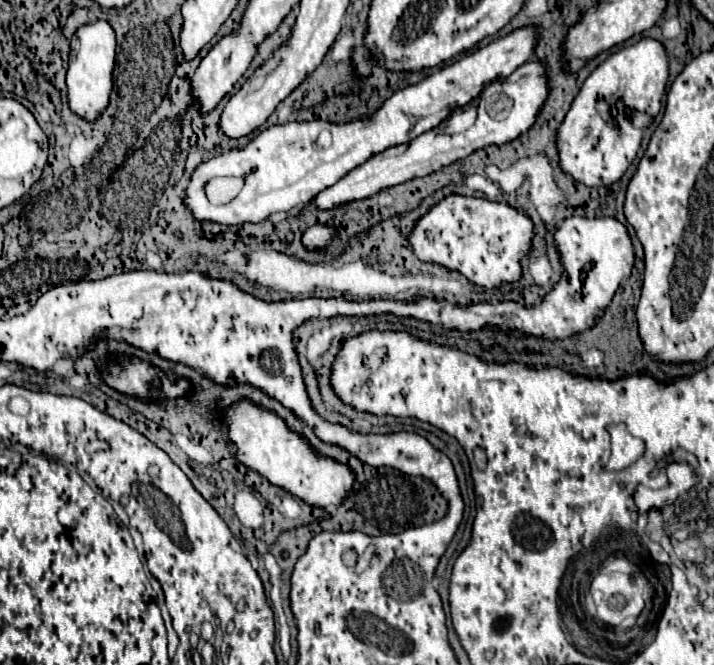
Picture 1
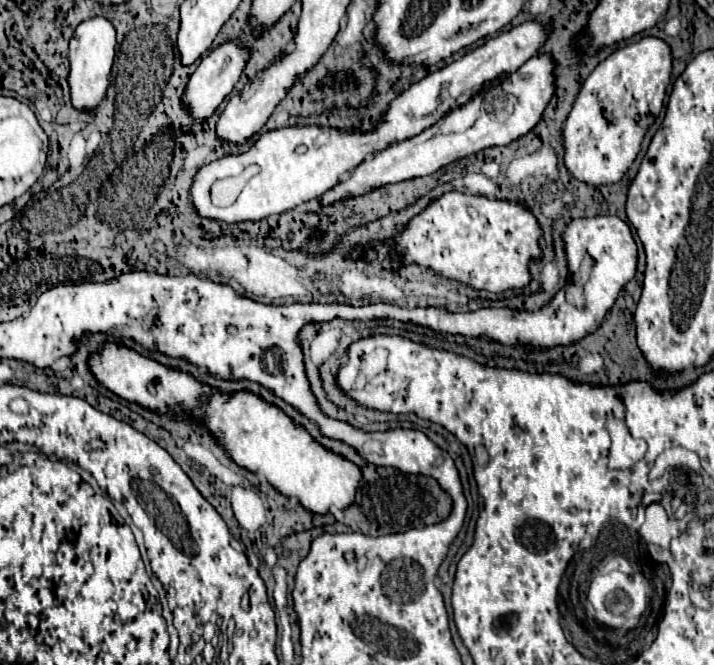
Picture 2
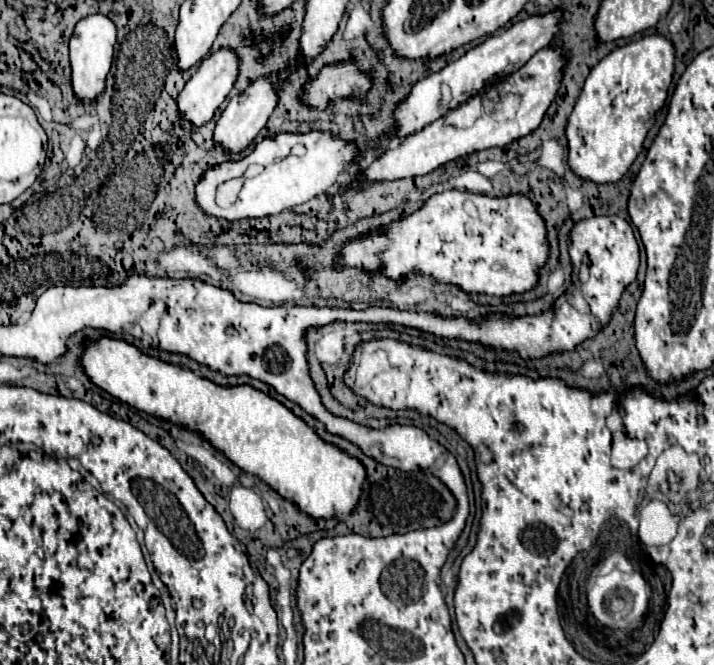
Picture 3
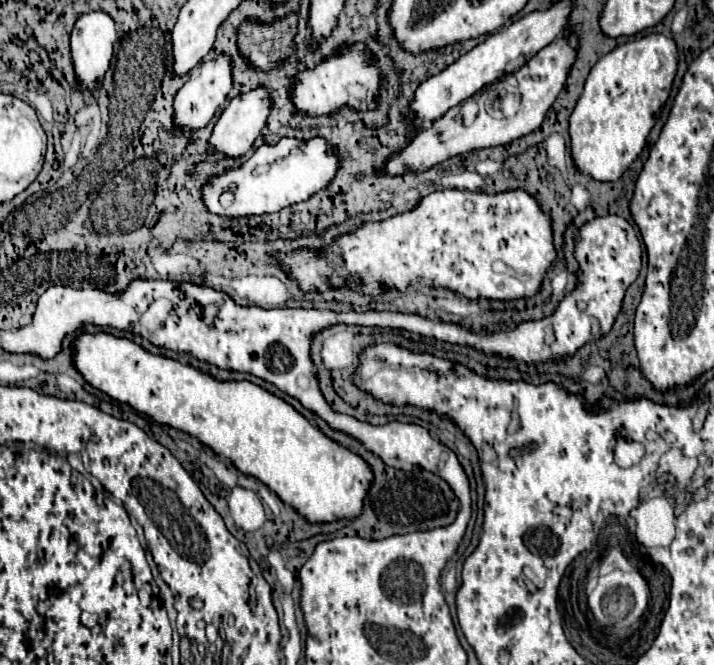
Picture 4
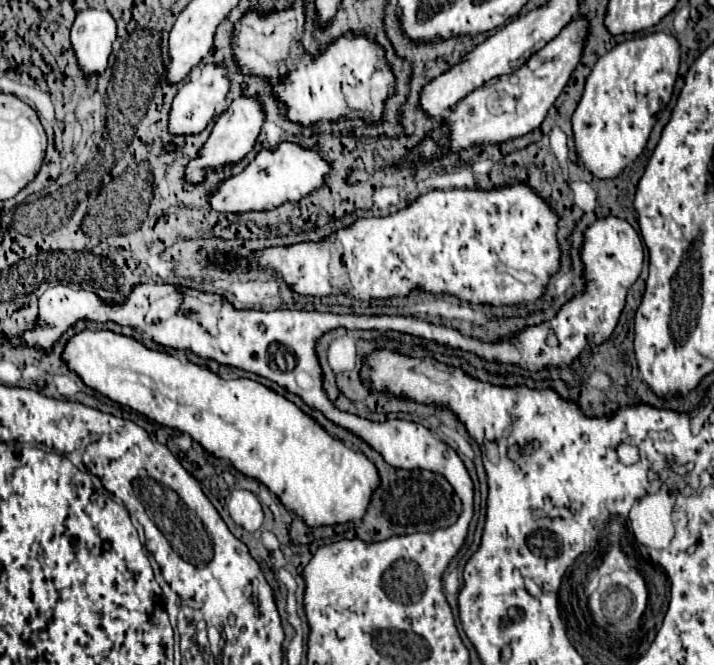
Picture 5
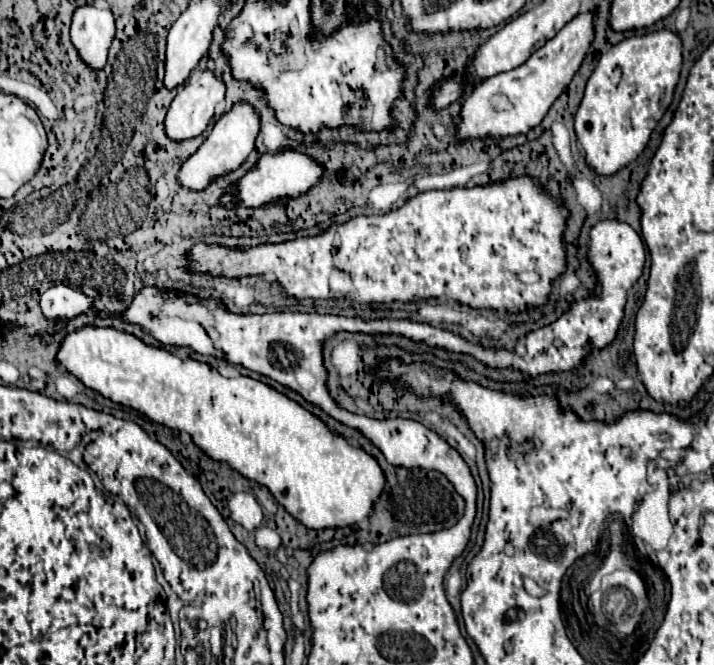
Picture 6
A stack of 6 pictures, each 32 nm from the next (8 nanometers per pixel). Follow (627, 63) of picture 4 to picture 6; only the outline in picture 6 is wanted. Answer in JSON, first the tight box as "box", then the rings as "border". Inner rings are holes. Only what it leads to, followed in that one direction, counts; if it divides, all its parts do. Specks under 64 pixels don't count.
{"box":[574,28,682,174],"border":[[[666,28],[626,38],[600,56],[574,118],[584,158],[598,174],[616,174],[638,158],[658,120],[672,104],[680,70],[682,40]]]}

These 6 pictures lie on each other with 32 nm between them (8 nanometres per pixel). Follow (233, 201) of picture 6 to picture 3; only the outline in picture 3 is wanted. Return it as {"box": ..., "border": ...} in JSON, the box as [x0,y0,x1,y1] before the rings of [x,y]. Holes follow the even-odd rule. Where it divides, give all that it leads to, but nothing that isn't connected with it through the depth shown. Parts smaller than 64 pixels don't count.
{"box":[196,132,358,220],"border":[[[282,132],[276,134],[274,138],[264,136],[264,140],[252,150],[250,156],[238,162],[224,162],[216,168],[210,168],[196,186],[196,200],[206,214],[212,214],[216,218],[226,218],[226,220],[262,218],[262,216],[278,214],[284,208],[304,204],[310,198],[326,192],[336,182],[338,174],[358,160],[356,156],[358,156],[358,148],[354,144],[346,144],[344,140],[338,140],[322,132],[310,132],[310,134]],[[248,166],[258,166],[258,176],[248,176],[248,184],[242,186],[236,202],[230,208],[220,208],[216,204],[216,188],[224,180],[244,176]]]}

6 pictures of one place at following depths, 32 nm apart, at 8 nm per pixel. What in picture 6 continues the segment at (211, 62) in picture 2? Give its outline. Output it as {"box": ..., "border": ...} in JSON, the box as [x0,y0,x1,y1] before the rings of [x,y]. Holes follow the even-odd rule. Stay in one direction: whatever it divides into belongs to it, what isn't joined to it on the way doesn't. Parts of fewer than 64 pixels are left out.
{"box":[164,70,226,142],"border":[[[210,70],[202,72],[196,80],[190,80],[186,82],[176,98],[172,100],[170,108],[168,108],[168,114],[164,118],[164,130],[166,130],[166,136],[174,142],[184,142],[184,140],[190,140],[190,138],[196,138],[200,136],[208,122],[214,118],[214,112],[216,112],[216,104],[220,104],[224,100],[224,94],[226,94],[226,86],[224,82]]]}

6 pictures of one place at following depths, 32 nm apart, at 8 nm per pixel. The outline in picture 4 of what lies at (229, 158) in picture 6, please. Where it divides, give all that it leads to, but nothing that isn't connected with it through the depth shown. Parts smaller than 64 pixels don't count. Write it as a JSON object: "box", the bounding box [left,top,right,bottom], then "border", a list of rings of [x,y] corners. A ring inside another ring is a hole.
{"box":[206,88,270,162],"border":[[[256,88],[256,90],[250,90],[248,94],[232,98],[230,106],[220,114],[220,118],[214,126],[214,132],[208,140],[206,160],[218,162],[222,158],[240,158],[242,154],[246,154],[252,148],[254,140],[258,138],[260,130],[264,128],[268,112],[270,112],[270,100],[268,100],[268,92],[264,88]]]}

